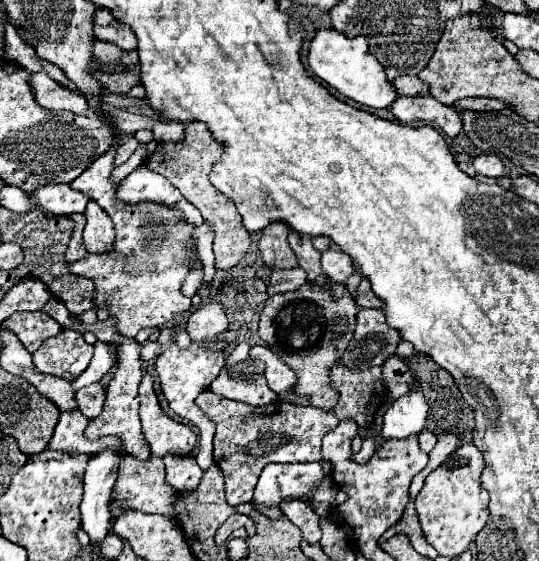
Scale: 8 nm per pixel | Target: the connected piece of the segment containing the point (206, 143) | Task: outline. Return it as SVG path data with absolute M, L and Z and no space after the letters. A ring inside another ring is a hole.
M189 122L185 128L185 140L181 144L159 144L155 148L155 152L145 160L145 164L153 172L167 176L179 188L179 192L201 210L203 218L213 224L215 266L229 270L247 254L247 250L251 246L251 234L245 230L233 200L229 200L225 194L221 194L207 178L213 164L219 160L221 152L223 152L223 146L219 146L219 142L215 142L215 138L211 138L211 130L207 130L207 126L203 126L203 122Z

